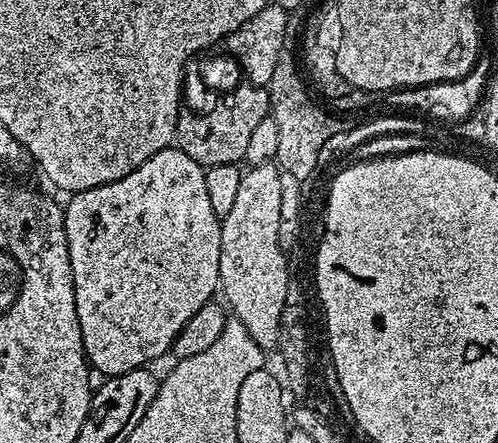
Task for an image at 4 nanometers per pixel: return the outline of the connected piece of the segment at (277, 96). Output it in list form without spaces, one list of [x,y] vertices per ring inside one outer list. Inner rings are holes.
[[[284,50],[278,57],[278,65],[274,65],[274,77],[270,77],[266,90],[270,117],[278,125],[278,153],[275,162],[281,171],[294,173],[294,177],[308,181],[315,173],[316,166],[322,162],[322,145],[330,140],[336,131],[341,130],[342,124],[312,100],[313,92],[302,74],[297,56],[295,59],[291,50]]]

